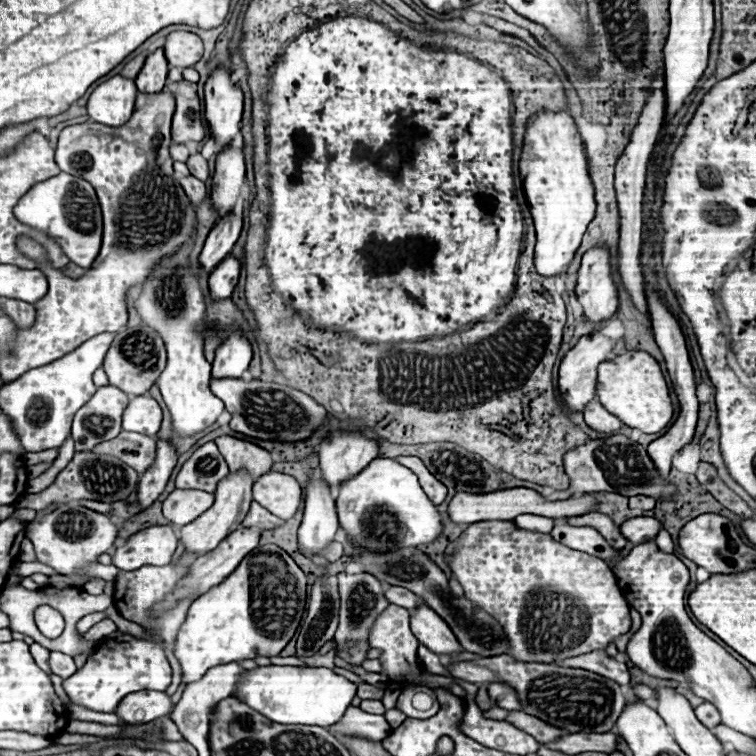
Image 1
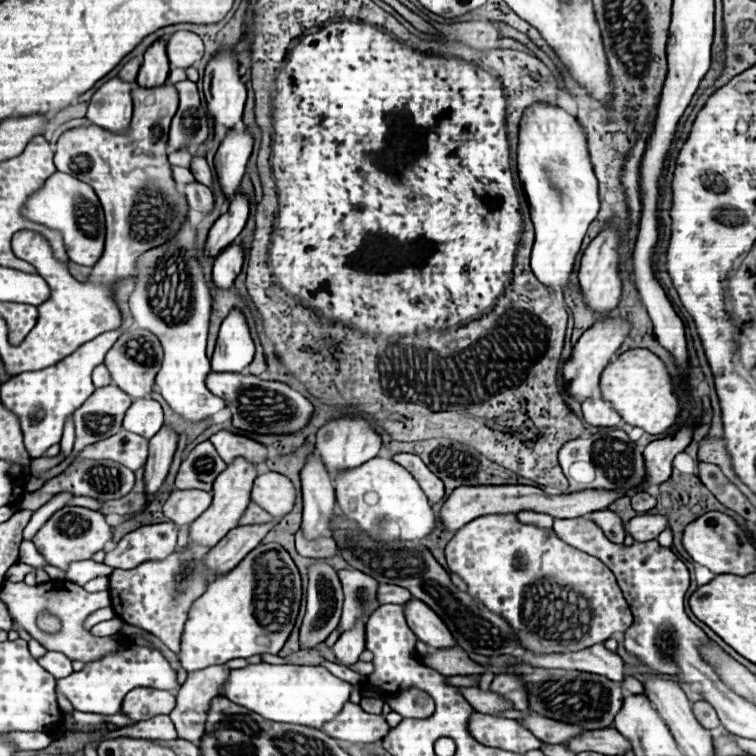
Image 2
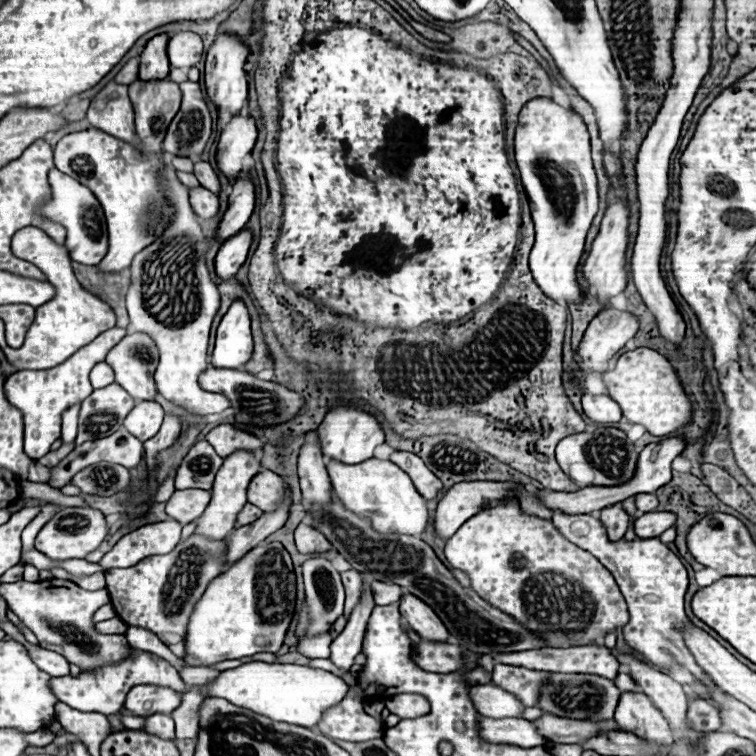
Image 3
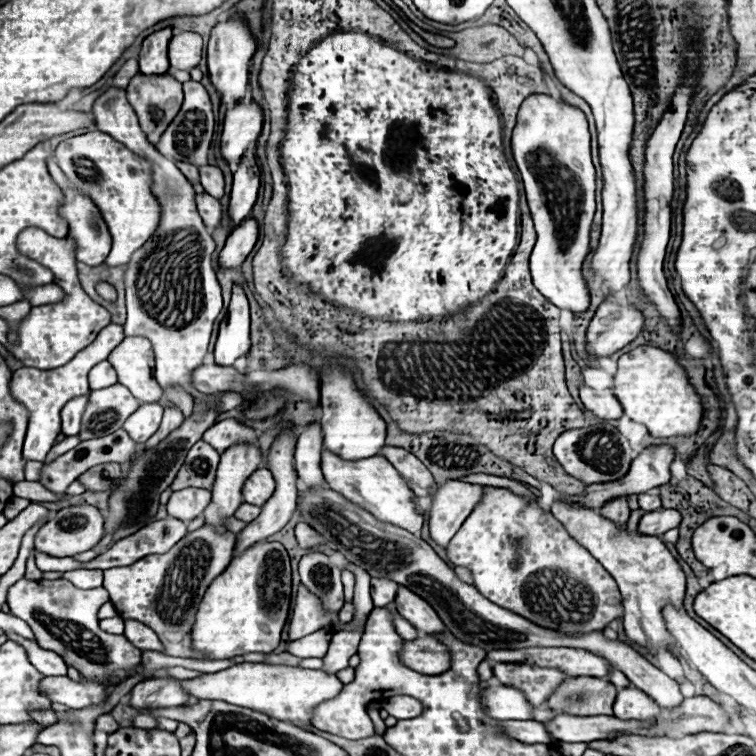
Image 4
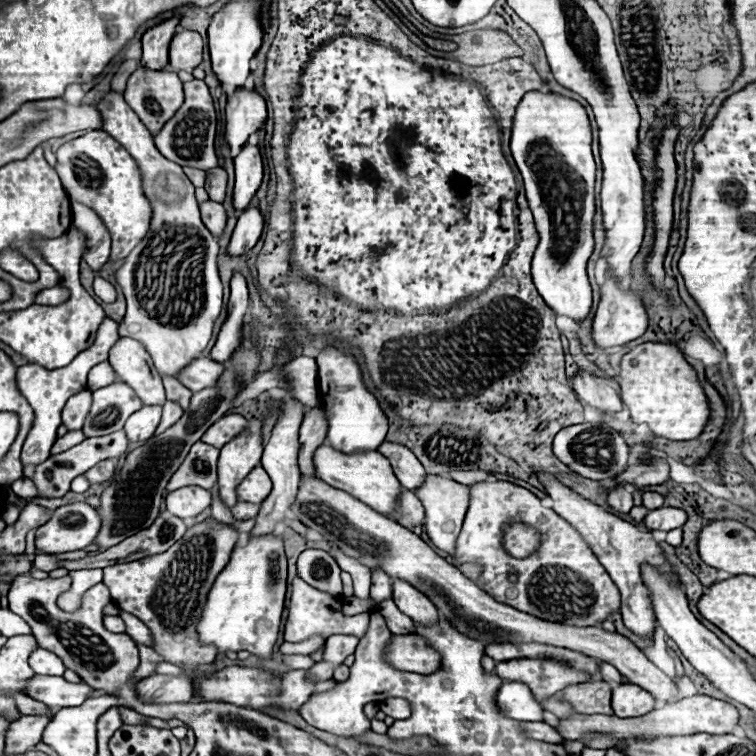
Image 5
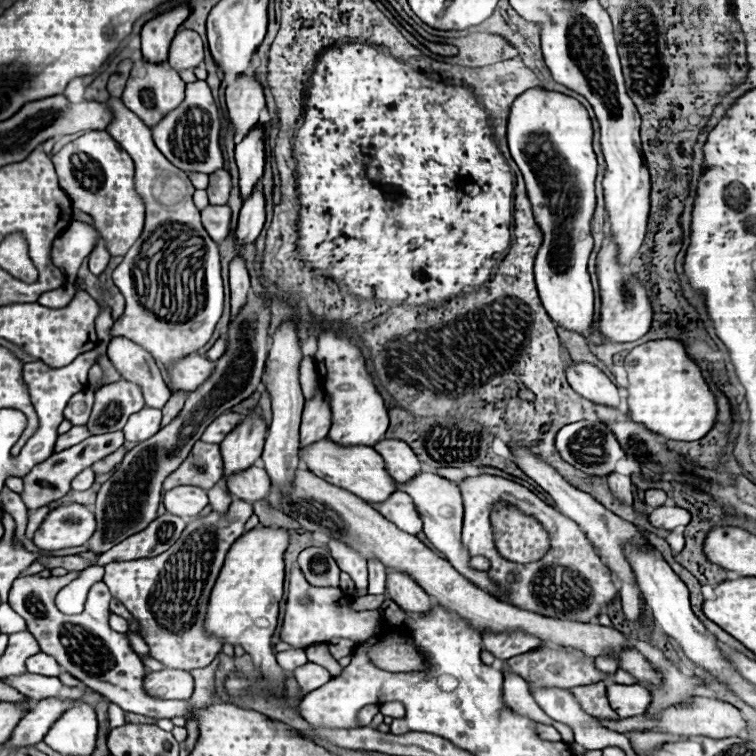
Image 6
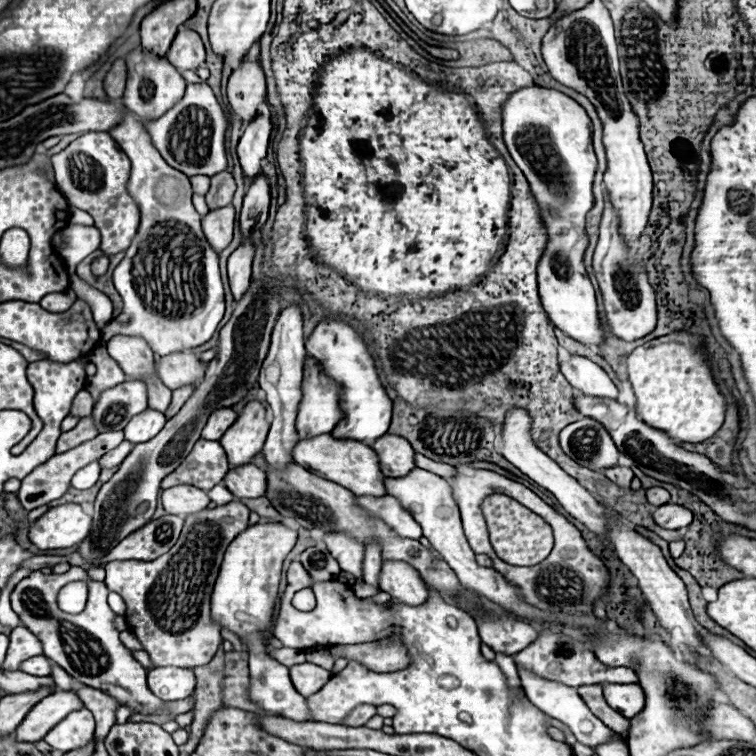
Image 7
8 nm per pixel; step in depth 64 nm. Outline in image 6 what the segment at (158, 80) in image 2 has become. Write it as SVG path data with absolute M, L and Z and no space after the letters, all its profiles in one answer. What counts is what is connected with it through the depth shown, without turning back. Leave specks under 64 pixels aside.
M174 6L142 26L142 54L148 62L164 62L178 26L190 16L190 6Z

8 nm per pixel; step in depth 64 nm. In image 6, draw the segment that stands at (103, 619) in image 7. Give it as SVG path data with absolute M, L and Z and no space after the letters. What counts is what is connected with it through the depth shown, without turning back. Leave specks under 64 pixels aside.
M70 570L66 576L48 576L48 578L34 574L34 576L22 576L22 578L14 580L14 584L12 584L8 602L14 608L14 612L18 612L26 620L26 626L36 636L42 652L54 656L56 662L66 672L70 672L74 678L84 682L90 690L100 692L110 702L124 708L126 712L152 716L152 718L166 718L166 716L192 718L188 702L160 700L160 698L146 694L144 664L140 662L138 654L130 648L126 636L114 632L108 626L108 618L110 618L108 604L110 604L112 596L110 596L110 590L106 588L106 584L96 582L90 588L86 608L82 614L68 616L56 608L56 604L54 604L56 594L60 592L60 588L64 588L74 578L78 578L78 574L80 574L78 570Z

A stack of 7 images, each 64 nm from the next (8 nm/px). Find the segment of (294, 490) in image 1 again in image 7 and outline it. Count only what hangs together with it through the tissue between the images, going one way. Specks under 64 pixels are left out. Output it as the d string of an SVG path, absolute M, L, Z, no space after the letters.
M242 464L226 474L224 486L236 498L260 498L266 492L266 472L254 464Z

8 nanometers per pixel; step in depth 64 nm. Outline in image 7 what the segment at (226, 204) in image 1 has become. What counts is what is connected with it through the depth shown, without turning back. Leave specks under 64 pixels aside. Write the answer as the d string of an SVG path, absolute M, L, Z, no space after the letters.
M260 42L252 46L248 56L242 60L240 68L236 68L228 80L228 100L234 114L246 126L250 118L254 118L258 104L264 102L266 94L266 76L260 64Z

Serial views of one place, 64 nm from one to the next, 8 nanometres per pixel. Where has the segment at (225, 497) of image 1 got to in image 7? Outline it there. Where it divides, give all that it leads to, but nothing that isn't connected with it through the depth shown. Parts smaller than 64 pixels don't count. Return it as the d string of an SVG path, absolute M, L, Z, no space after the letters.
M250 400L238 414L238 420L224 432L220 444L228 454L230 468L248 464L250 456L256 456L266 442L270 422L266 408L258 400Z

